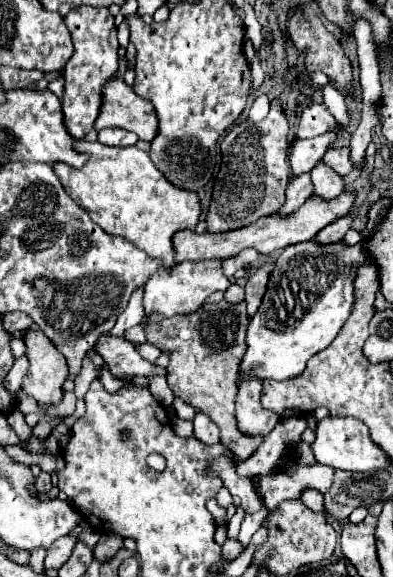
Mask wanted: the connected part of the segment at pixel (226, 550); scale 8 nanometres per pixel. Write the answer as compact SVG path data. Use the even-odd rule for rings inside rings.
M226 539L224 545L222 545L222 559L224 559L224 561L232 561L232 559L236 559L242 551L244 551L244 547L242 547L238 541Z

